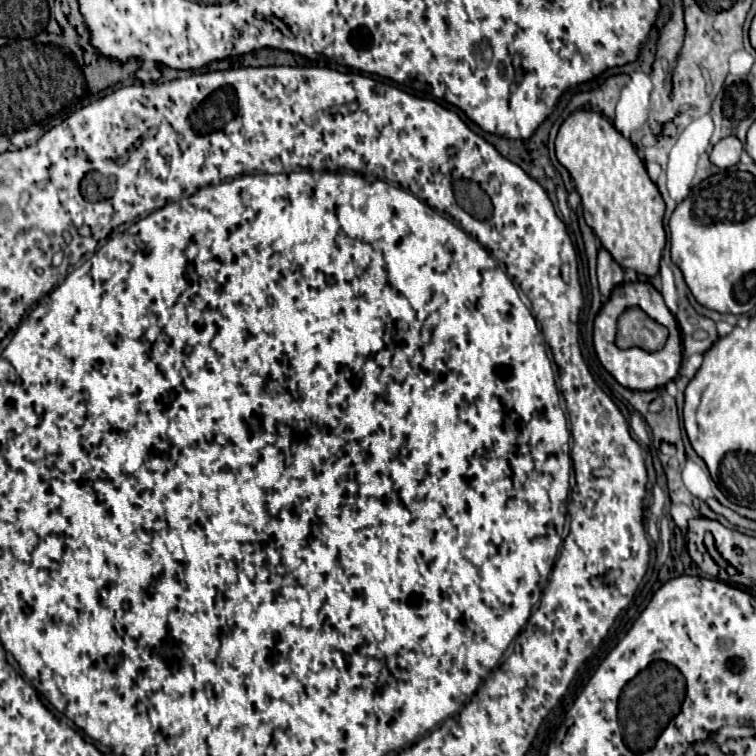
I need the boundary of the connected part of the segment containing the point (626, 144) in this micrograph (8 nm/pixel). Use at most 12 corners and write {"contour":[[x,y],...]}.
{"contour":[[576,110],[556,158],[622,268],[656,276],[666,204],[632,142]]}

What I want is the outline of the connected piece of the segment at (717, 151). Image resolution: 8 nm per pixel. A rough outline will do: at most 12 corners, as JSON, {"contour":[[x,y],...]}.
{"contour":[[736,136],[722,138],[710,152],[720,169],[738,164],[742,144]]}

